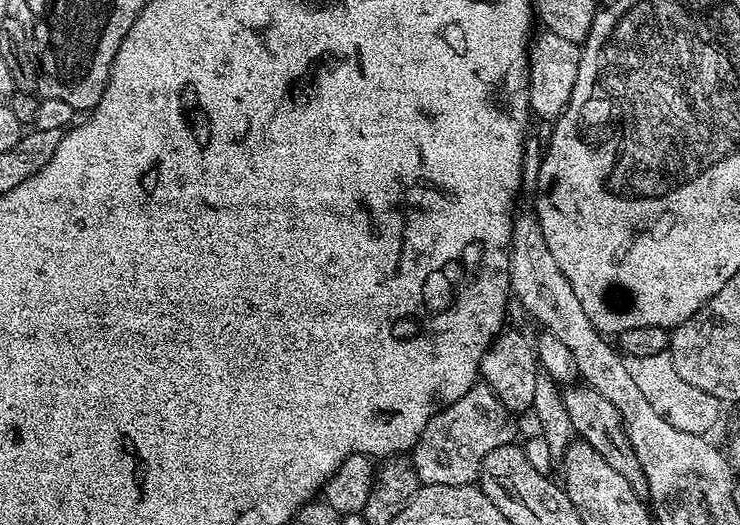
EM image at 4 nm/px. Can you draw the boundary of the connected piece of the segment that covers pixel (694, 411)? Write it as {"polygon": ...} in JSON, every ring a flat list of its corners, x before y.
{"polygon":[[668,352,662,354,650,354,650,358,634,358,629,356,626,359,626,370,630,370,630,378,634,378,634,386,646,394,646,402,658,410,670,426,678,426,678,430,686,430,690,434,703,436,711,433,711,428,720,420,720,408,722,402,706,390,698,390,698,386,690,386,678,370,674,370,674,362]]}

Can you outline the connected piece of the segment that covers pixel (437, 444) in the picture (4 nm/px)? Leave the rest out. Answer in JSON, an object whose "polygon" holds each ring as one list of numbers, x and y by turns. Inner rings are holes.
{"polygon":[[485,382,473,384,458,402,441,408,430,418,426,430,413,446,410,459,421,485,466,486,476,484,480,478,482,462,492,450,513,443,516,437,517,417,494,394]]}

